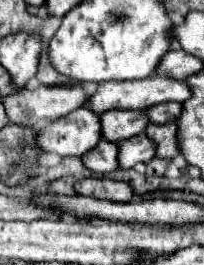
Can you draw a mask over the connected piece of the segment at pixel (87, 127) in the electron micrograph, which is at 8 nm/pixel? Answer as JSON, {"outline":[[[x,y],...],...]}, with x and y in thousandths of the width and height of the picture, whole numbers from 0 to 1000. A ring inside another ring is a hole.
{"outline":[[[392,404],[216,479],[186,509],[186,547],[216,570],[265,570],[304,592],[412,585],[500,525],[490,442],[441,411]]]}

